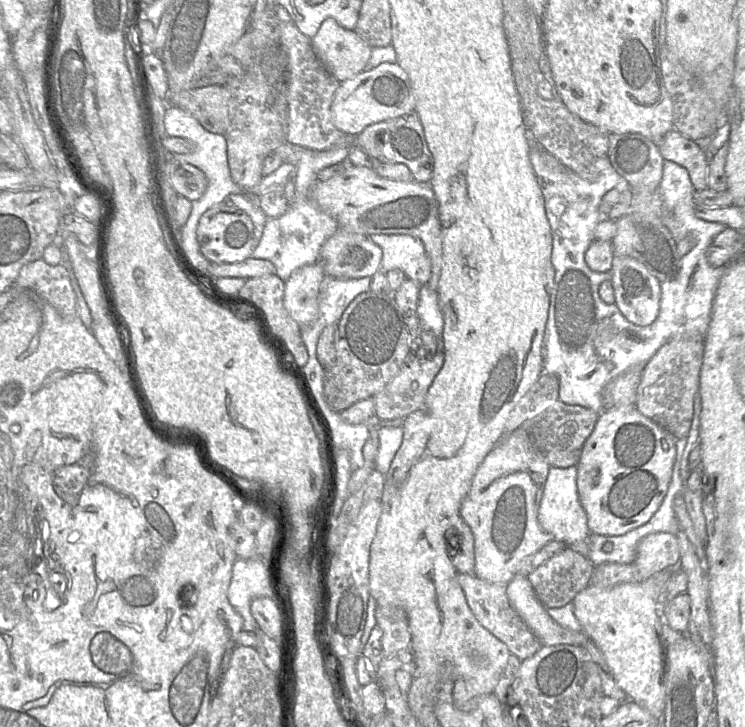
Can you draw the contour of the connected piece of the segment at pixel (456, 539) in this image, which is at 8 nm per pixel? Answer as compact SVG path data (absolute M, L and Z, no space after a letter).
M462 517L447 531L446 540L456 570L475 575L474 536Z

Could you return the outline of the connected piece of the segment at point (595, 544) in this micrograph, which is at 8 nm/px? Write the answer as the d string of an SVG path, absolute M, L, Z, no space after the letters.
M681 460L674 464L671 482L668 491L657 512L642 526L639 526L623 535L605 536L590 533L587 515L583 509L577 491L577 465L568 468L550 467L542 499L538 508L538 521L543 530L561 541L574 551L588 556L594 566L605 563L627 564L633 563L637 555L639 542L647 535L657 532L666 532L676 535L678 522L673 509L675 496L683 494L685 489L680 474Z

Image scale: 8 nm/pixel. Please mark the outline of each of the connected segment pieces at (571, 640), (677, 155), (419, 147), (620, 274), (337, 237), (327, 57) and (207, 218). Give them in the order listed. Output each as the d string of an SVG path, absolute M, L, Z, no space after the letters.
M516 575L507 584L507 596L513 608L542 645L581 646L587 642L593 643L583 631L564 628L551 618L546 607L538 599L528 577Z
M673 128L657 145L664 160L672 161L688 171L695 190L708 187L709 155L696 141L689 140Z
M416 112L373 123L357 134L354 142L370 159L402 163L410 170L415 181L429 183L433 171L433 158Z
M614 255L609 271L615 295L615 304L623 316L637 326L648 326L658 316L661 283L639 261L628 256Z
M338 227L322 245L317 263L326 276L355 279L372 277L381 259L381 249L367 236Z
M333 18L321 24L311 43L320 62L339 82L366 70L372 50L354 30L341 27Z
M219 203L208 209L198 222L197 240L201 253L212 263L244 261L255 249L253 223L243 210L233 204Z

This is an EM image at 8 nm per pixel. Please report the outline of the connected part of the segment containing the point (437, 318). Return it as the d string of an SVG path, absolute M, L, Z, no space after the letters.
M427 283L422 285L420 288L417 315L421 327L425 330L430 330L436 336L436 351L443 351L444 320L439 308L437 293L435 290L431 289Z

